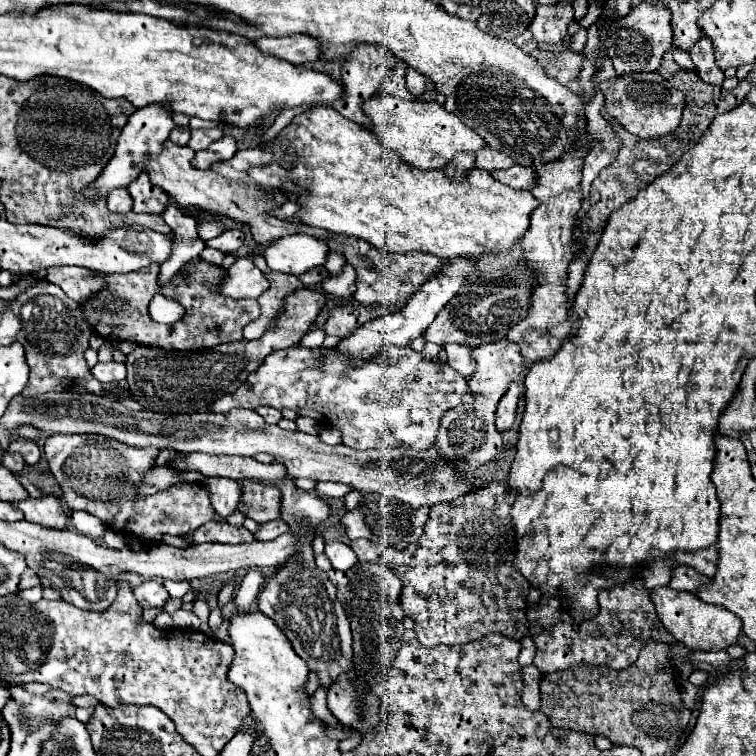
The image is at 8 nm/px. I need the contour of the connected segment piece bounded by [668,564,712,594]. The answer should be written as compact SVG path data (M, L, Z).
M680 564L680 566L676 566L674 570L672 570L672 580L670 580L670 588L676 588L676 590L686 590L686 592L698 592L698 588L700 586L704 586L704 584L710 584L712 580L710 578L706 578L706 576L702 576L700 572L696 572L692 566L684 566L684 564Z

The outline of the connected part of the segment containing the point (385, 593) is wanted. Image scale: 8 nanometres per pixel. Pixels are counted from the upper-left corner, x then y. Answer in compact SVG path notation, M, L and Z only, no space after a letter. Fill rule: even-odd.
M358 562L350 570L332 568L328 570L328 578L338 588L338 600L350 620L352 638L354 638L352 666L342 676L338 676L334 684L330 684L328 708L344 726L348 724L350 728L366 734L366 732L378 730L386 722L382 700L370 688L374 682L372 674L380 672L378 648L390 642L392 652L396 652L402 646L402 634L396 632L396 628L402 626L402 620L404 620L404 610L400 604L402 582L396 578L396 572L392 568L386 568L382 564L368 564L368 562Z

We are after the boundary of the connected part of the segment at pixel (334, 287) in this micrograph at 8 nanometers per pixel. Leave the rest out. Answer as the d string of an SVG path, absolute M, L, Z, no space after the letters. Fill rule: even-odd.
M346 264L344 270L342 270L342 276L326 278L323 281L323 290L326 294L334 296L334 298L346 300L346 298L350 298L356 292L356 282L354 280L356 280L354 268L350 268L350 264Z

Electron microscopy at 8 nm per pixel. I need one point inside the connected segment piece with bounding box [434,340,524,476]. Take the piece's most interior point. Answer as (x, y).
(467, 438)

